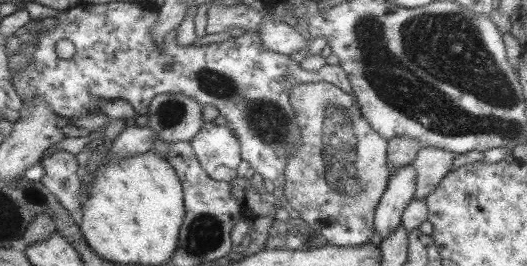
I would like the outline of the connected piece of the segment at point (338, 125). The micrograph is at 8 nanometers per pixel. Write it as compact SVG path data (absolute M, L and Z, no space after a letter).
M312 82L302 83L290 90L289 102L293 106L295 116L297 116L298 130L300 130L300 141L293 148L293 153L290 155L288 164L285 166L285 184L281 186L282 198L287 200L288 208L296 210L298 216L312 230L316 231L328 245L339 247L355 247L365 245L366 243L374 242L374 211L377 209L377 204L381 200L382 193L388 188L389 177L392 176L392 171L388 164L388 142L385 138L377 133L369 126L368 120L359 111L358 104L355 102L355 97L348 94L346 91L340 90L333 84L327 82Z

